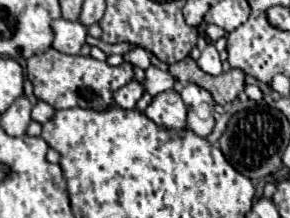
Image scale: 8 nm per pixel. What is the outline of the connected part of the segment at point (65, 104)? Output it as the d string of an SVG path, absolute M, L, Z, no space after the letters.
M50 48L44 54L26 60L26 76L34 86L34 96L48 102L56 110L78 106L104 112L114 106L114 92L134 80L134 68L132 64L112 68L106 62L94 60L92 56L68 56Z

